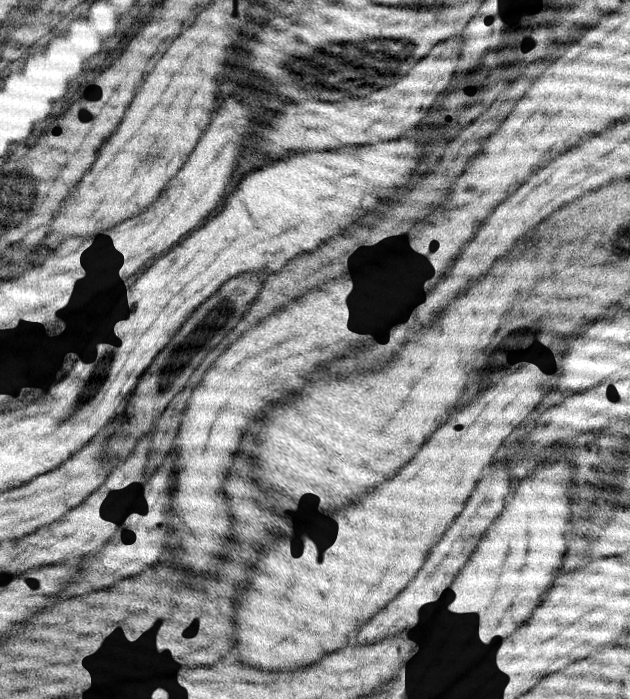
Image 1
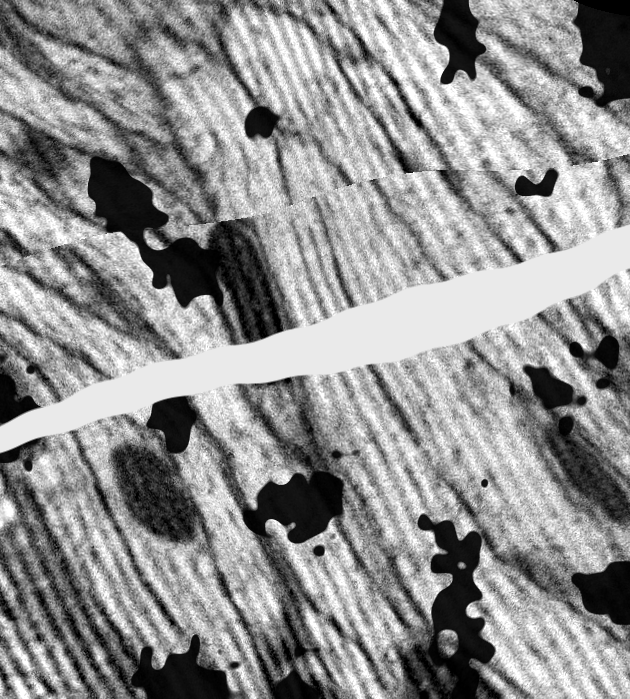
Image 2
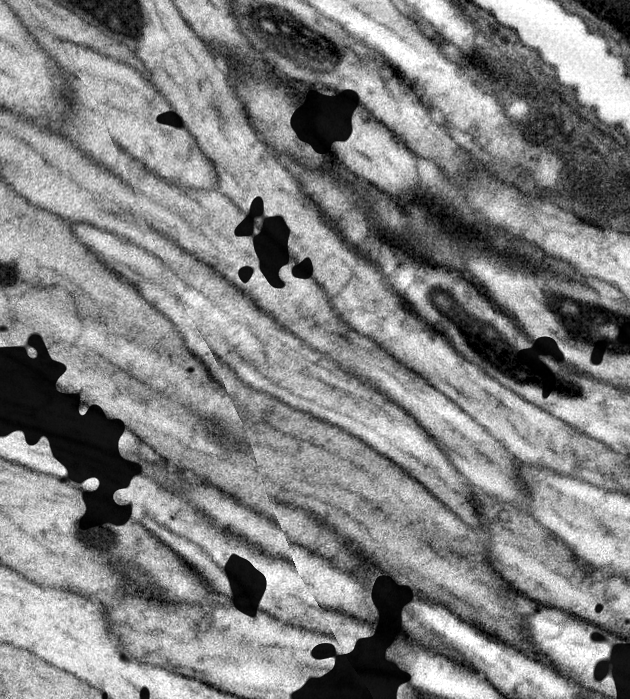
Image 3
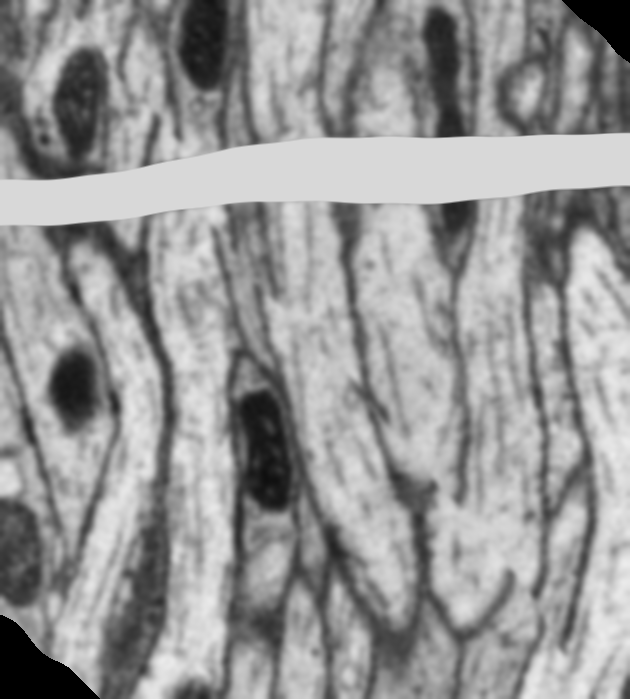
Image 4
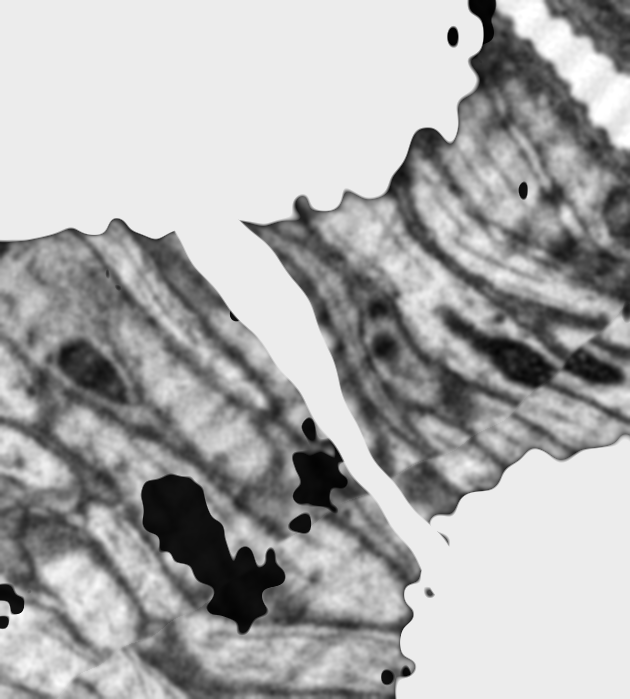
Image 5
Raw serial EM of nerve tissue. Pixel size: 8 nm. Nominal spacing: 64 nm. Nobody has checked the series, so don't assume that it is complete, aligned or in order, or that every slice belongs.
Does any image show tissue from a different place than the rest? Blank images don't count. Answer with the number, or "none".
none

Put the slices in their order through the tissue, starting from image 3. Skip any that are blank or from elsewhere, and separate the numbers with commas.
3, 5, 1, 4, 2

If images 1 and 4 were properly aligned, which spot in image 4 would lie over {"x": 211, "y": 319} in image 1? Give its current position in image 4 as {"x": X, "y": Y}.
{"x": 260, "y": 424}

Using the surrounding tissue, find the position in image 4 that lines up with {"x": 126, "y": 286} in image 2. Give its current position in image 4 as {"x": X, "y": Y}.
{"x": 179, "y": 516}

